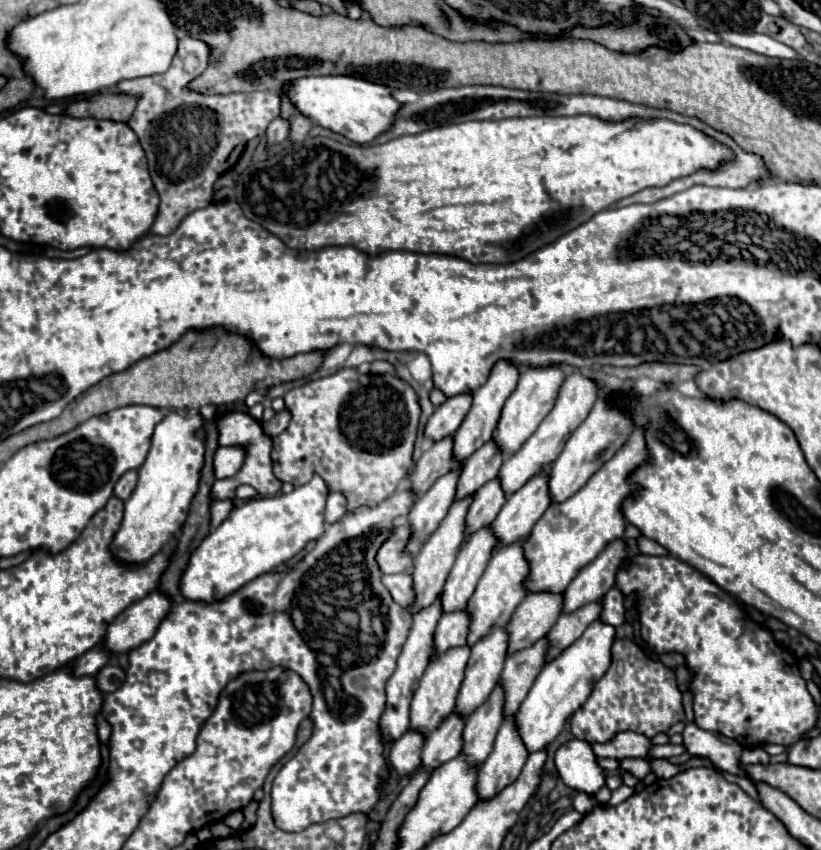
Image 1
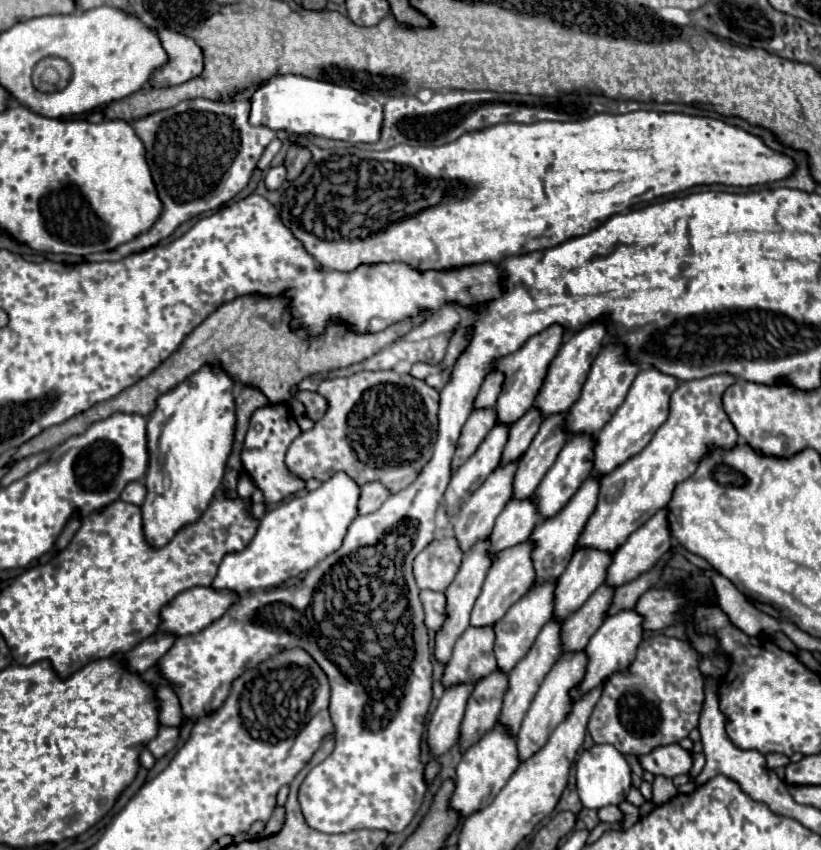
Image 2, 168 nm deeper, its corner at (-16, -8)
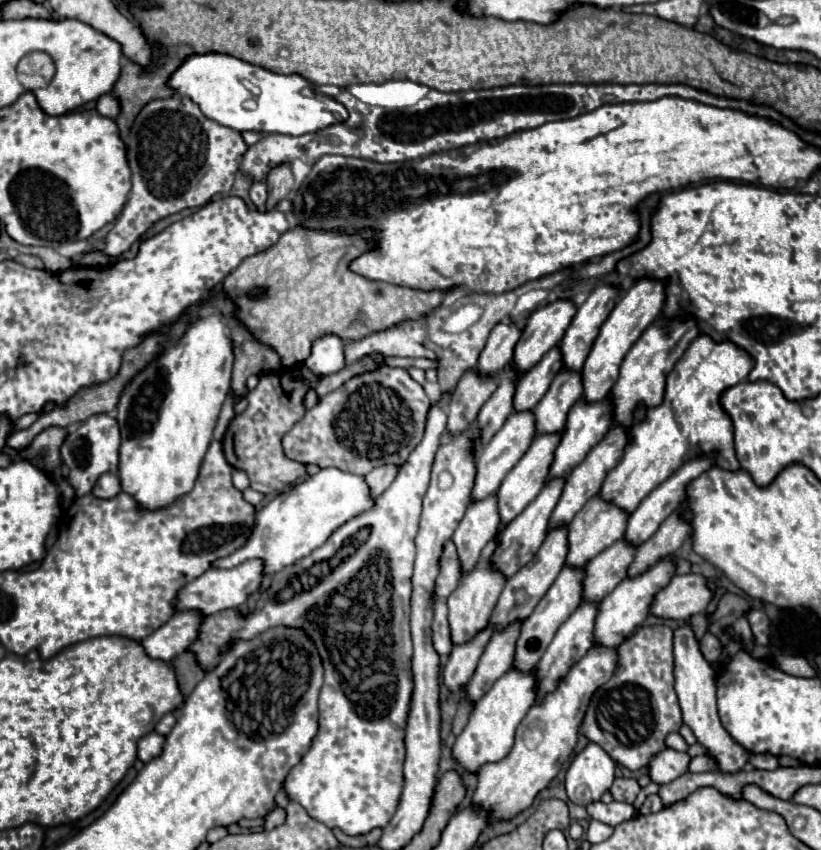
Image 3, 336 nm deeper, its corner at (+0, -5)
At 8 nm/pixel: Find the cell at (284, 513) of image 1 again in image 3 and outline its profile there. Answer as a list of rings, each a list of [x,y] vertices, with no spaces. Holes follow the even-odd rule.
[[[336,467],[320,469],[314,477],[308,477],[306,481],[294,485],[290,491],[280,493],[268,505],[264,505],[256,513],[256,523],[248,541],[232,555],[214,561],[212,567],[232,569],[248,559],[262,559],[262,575],[278,573],[294,561],[310,555],[328,539],[336,527],[360,515],[360,511],[366,511],[372,507],[372,503],[374,501],[368,497],[368,487],[364,487],[362,477],[340,471]]]

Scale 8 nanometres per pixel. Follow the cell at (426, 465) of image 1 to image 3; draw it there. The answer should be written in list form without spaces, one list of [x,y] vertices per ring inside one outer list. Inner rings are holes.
[[[468,371],[456,385],[448,413],[448,435],[460,435],[476,421],[480,407],[496,391],[498,383],[494,377],[478,377],[476,371]]]

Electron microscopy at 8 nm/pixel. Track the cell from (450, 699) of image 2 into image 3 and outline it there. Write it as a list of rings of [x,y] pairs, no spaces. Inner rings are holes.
[[[486,627],[470,643],[464,643],[464,645],[452,649],[448,663],[442,669],[442,683],[446,685],[446,689],[450,693],[460,691],[462,685],[468,683],[468,679],[472,677],[490,635],[492,635],[492,629]]]

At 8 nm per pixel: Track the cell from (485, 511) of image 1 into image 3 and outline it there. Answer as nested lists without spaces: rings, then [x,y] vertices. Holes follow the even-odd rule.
[[[560,371],[544,399],[534,407],[536,417],[536,437],[548,433],[560,433],[566,423],[566,415],[580,399],[580,373],[578,371]]]

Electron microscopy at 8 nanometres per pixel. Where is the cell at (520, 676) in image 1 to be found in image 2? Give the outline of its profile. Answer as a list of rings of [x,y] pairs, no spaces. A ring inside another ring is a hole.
[[[598,586],[590,598],[584,602],[580,610],[576,610],[568,622],[562,626],[562,642],[564,652],[570,650],[582,650],[592,634],[602,626],[604,618],[608,618],[608,610],[612,606],[614,588],[612,586]]]

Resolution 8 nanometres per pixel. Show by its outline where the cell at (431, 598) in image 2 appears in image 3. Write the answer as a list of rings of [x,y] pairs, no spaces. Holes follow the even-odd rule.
[[[432,597],[432,645],[438,655],[448,655],[452,651],[452,641],[448,639],[448,607],[440,597]]]

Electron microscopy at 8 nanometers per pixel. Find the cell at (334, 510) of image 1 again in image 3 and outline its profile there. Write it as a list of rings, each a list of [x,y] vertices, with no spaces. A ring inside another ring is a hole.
[[[382,465],[382,467],[376,467],[372,469],[364,479],[366,479],[366,485],[370,489],[370,497],[376,497],[380,495],[382,491],[388,489],[388,485],[394,481],[398,473],[398,467],[392,467],[392,465]]]

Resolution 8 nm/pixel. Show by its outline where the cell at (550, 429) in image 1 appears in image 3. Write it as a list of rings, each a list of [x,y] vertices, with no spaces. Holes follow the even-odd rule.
[[[640,279],[640,283],[634,283],[622,295],[622,299],[616,303],[612,313],[600,327],[600,333],[598,333],[598,337],[584,361],[584,367],[580,371],[582,387],[584,387],[582,399],[586,403],[600,403],[608,397],[610,389],[614,387],[614,383],[618,379],[618,369],[620,369],[622,359],[626,357],[630,347],[638,341],[642,331],[646,331],[654,323],[654,319],[660,315],[662,305],[664,305],[664,285],[656,283],[656,281]]]

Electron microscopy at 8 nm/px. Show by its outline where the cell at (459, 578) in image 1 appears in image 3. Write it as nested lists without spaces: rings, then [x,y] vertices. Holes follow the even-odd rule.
[[[544,435],[544,439],[534,439],[530,449],[524,453],[524,457],[504,477],[502,485],[496,491],[496,497],[498,497],[498,515],[500,515],[502,527],[506,527],[512,519],[516,519],[526,509],[526,505],[532,499],[536,499],[536,495],[542,491],[544,481],[548,477],[548,467],[552,463],[552,455],[554,455],[554,449],[556,449],[558,441],[560,441],[560,435]]]

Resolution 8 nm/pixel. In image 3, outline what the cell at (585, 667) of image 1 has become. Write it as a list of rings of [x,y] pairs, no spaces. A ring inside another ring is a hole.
[[[668,557],[668,559],[662,559],[660,563],[656,563],[644,575],[640,575],[636,579],[620,581],[618,587],[610,595],[606,595],[598,607],[598,615],[596,615],[596,623],[594,623],[594,643],[602,645],[606,649],[614,649],[624,641],[624,637],[632,635],[636,625],[640,625],[648,617],[648,607],[650,607],[656,591],[660,591],[660,587],[664,587],[672,575],[674,575],[674,565],[672,565],[672,559]]]

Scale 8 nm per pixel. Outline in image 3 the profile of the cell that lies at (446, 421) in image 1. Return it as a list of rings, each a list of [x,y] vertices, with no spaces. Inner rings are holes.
[[[498,323],[492,329],[492,335],[488,337],[484,351],[480,353],[480,359],[476,365],[478,375],[482,377],[498,375],[512,359],[512,351],[518,339],[520,339],[520,329],[516,329],[514,325]]]

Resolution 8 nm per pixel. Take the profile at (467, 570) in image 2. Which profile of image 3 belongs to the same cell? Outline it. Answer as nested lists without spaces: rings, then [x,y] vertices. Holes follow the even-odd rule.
[[[490,495],[488,499],[472,503],[468,507],[464,519],[452,535],[452,541],[458,549],[462,577],[476,567],[482,549],[490,539],[494,539],[498,527],[500,519],[496,511],[496,495]]]

